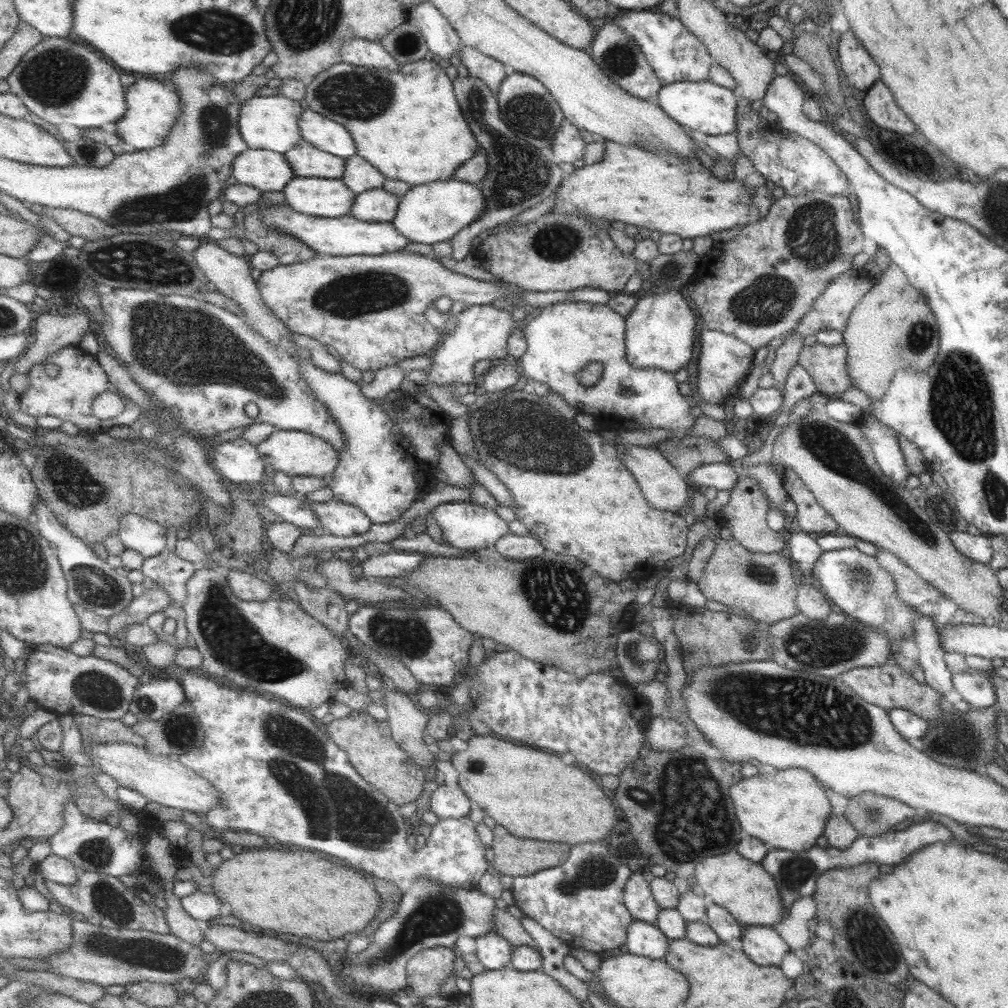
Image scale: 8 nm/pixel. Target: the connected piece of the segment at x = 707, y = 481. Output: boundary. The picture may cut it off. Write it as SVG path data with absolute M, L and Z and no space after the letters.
M716 462L696 468L686 480L692 487L702 490L713 487L717 491L732 491L738 483L739 476L730 463Z

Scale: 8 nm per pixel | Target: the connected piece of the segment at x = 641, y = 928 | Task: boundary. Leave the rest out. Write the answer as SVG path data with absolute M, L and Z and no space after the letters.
M634 920L629 926L629 941L626 942L624 951L651 960L664 959L668 953L669 942L655 924Z

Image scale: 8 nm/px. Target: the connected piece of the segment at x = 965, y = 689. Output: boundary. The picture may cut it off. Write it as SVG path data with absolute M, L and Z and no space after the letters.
M987 671L953 673L953 686L963 700L974 708L988 708L997 704L997 693Z

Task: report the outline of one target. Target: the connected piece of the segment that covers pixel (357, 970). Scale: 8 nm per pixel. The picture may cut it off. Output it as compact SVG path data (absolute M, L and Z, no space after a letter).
M419 878L416 882L404 888L404 897L400 902L398 916L384 921L374 933L375 941L359 954L345 954L344 977L346 982L357 990L379 990L384 994L401 991L409 986L408 966L410 961L427 949L446 946L455 949L461 936L470 936L477 940L493 932L495 925L496 898L486 894L477 886L446 886L429 878Z

